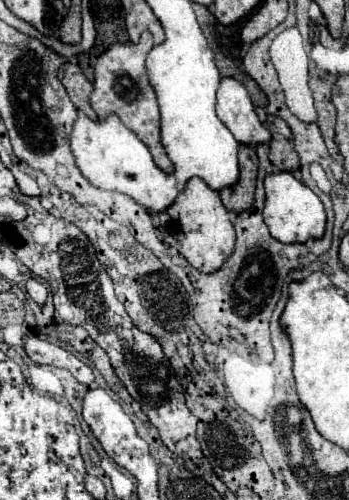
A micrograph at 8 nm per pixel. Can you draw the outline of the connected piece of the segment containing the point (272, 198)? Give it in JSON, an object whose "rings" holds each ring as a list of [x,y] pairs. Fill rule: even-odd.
{"rings":[[[276,173],[268,175],[264,179],[265,205],[263,219],[270,235],[280,243],[306,243],[310,239],[322,239],[324,237],[324,225],[326,225],[326,213],[322,207],[322,201],[314,195],[312,189],[308,189],[304,183],[300,183],[292,173]]]}

